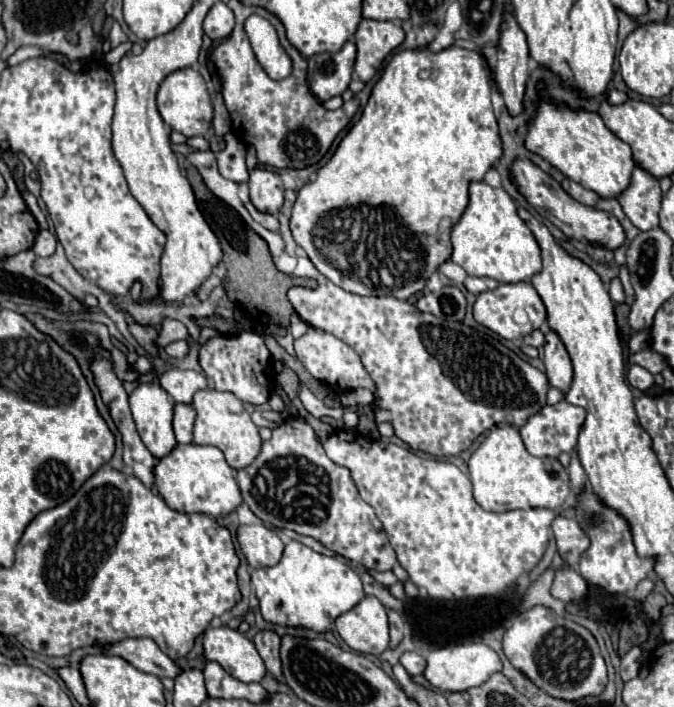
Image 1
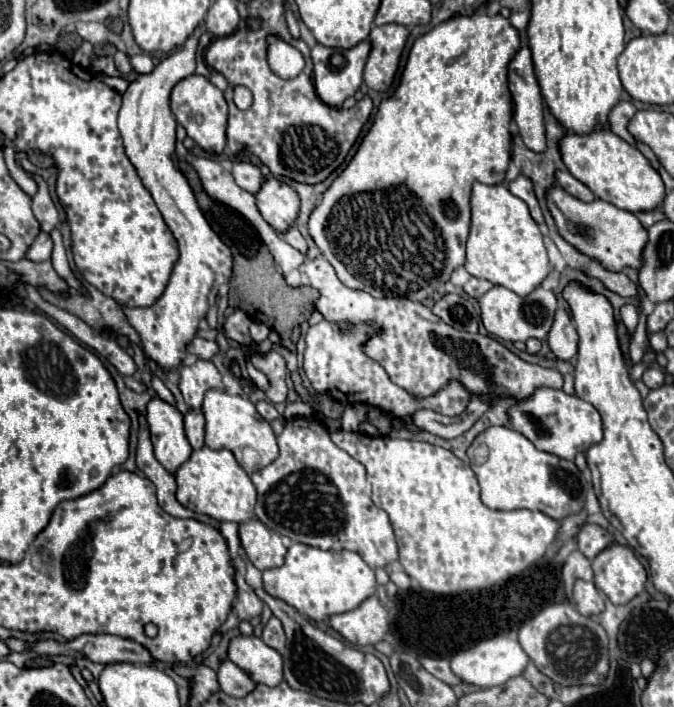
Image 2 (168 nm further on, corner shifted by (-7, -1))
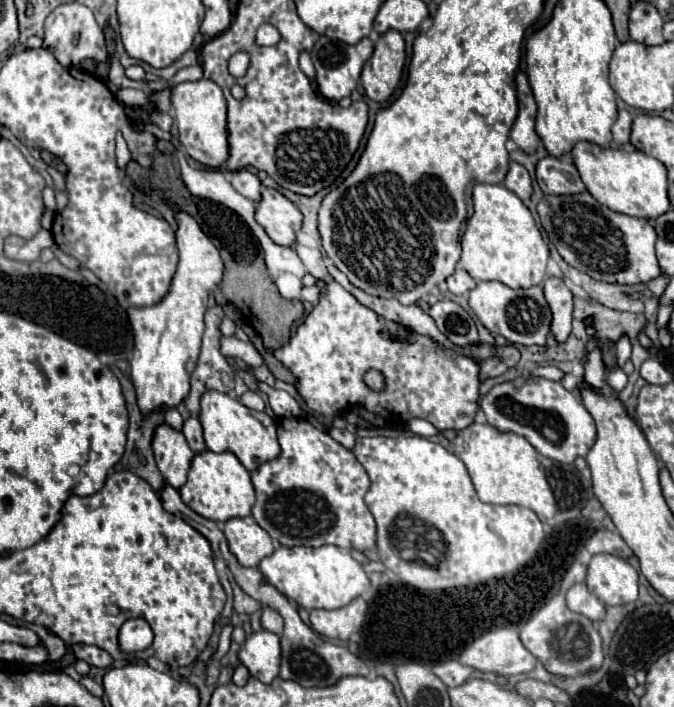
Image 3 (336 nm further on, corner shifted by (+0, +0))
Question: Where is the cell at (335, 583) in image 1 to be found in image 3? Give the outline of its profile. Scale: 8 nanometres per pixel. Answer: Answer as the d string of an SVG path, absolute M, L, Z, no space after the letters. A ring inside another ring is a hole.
M323 545L319 549L279 547L273 555L259 563L259 571L263 573L265 583L273 585L277 591L307 611L345 607L369 589L369 577L365 569L349 555L347 549L339 549L335 545Z

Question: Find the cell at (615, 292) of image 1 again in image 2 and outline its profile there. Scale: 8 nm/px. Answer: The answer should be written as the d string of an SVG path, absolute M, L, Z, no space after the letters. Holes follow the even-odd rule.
M626 304L626 306L620 310L620 316L622 316L624 326L628 328L628 334L632 336L634 330L636 330L636 326L638 326L638 310L636 310L636 306Z

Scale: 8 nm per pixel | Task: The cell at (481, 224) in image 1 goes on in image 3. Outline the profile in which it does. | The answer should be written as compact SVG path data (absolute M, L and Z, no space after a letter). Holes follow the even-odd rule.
M475 183L473 185L473 209L475 209L475 213L467 221L467 229L461 237L463 253L461 253L459 265L475 281L501 281L511 289L527 289L527 287L539 285L545 279L549 249L529 213L529 209L523 205L523 201L515 193L511 193L503 183L497 183L497 185Z

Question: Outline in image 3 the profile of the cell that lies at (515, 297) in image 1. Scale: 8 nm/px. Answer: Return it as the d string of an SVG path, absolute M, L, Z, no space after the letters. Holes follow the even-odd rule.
M485 281L485 283L479 283L477 289L471 291L469 307L473 309L473 313L483 323L485 329L489 329L493 335L503 335L509 343L543 345L549 335L551 311L549 311L549 305L545 301L541 287L511 289L499 281Z

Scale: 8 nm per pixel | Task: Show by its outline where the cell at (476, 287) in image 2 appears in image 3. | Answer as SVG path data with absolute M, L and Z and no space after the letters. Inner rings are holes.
M457 267L455 273L447 279L447 287L449 287L449 291L455 293L455 295L467 295L471 289L477 287L477 283L475 283L475 279L473 279L465 269Z

